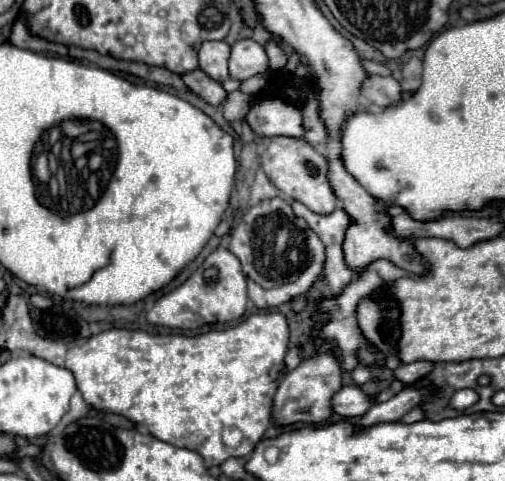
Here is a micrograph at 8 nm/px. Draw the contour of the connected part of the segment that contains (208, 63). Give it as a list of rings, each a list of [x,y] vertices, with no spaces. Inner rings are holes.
[[[203,41],[199,49],[199,67],[213,79],[213,81],[227,81],[227,59],[231,55],[231,45],[225,41]]]

